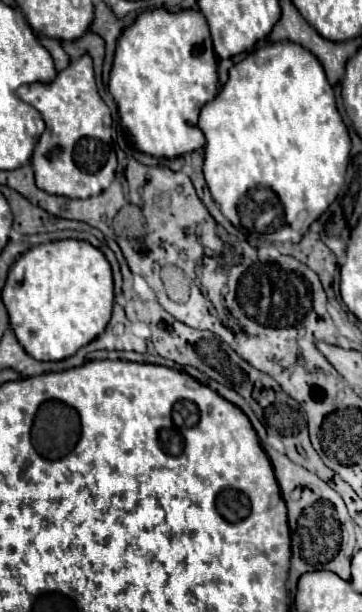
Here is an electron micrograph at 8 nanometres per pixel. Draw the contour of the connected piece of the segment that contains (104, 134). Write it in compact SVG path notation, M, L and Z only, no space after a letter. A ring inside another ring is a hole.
M82 56L80 60L70 62L70 66L50 84L20 86L18 96L34 106L46 122L46 130L32 156L36 186L48 194L82 200L108 190L116 174L116 154L110 128L112 118L108 106L98 96L92 58Z

